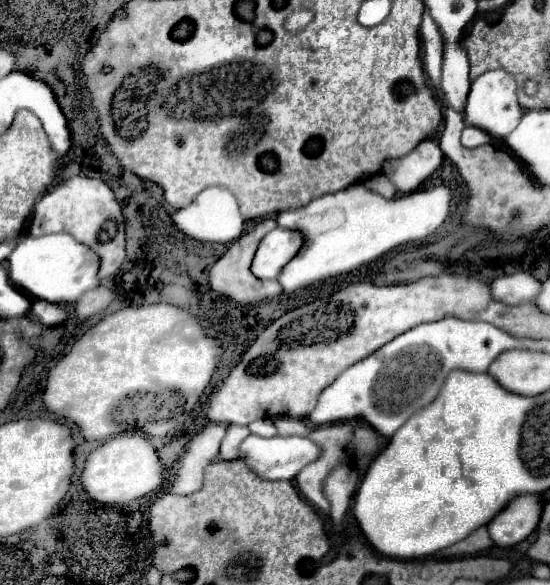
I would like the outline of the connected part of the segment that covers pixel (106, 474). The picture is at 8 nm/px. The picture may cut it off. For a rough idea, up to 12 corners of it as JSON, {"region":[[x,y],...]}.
{"region":[[138,433],[86,457],[92,501],[124,505],[156,491],[162,465]]}

